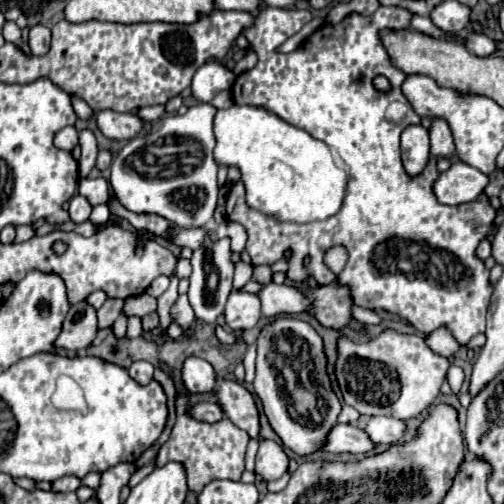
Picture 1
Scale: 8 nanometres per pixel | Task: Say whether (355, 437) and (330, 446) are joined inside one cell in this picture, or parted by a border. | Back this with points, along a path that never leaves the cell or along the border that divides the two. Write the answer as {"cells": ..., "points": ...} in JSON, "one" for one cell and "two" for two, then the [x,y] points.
{"cells":"one","points":[[342,440]]}

